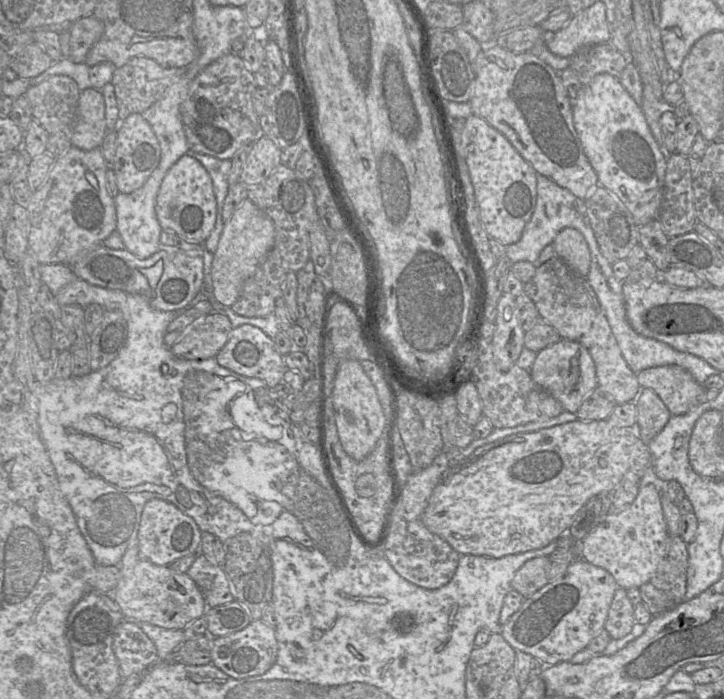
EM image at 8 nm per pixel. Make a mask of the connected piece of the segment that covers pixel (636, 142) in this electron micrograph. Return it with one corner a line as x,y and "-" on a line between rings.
603,73
582,85
573,101
573,122
583,152
597,175
598,184
623,202
638,227
658,218
666,161
641,107
620,80

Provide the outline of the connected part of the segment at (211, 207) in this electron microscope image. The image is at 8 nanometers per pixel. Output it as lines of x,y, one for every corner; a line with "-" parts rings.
190,153
181,156
167,171
160,185
155,213
162,231
171,231
189,242
203,243
216,222
216,199
212,179

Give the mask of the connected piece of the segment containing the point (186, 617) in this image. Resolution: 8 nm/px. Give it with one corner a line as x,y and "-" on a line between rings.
137,539
126,549
118,566
120,578
111,596
124,618
137,623
183,630
205,614
207,605
194,580
187,573
179,573
169,566
159,566
142,558

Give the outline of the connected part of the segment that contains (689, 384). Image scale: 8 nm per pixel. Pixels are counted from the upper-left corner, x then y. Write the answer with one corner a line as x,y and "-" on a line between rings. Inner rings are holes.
678,365
647,368
638,372
637,378
641,389
652,389
671,415
685,414
705,402
705,387

